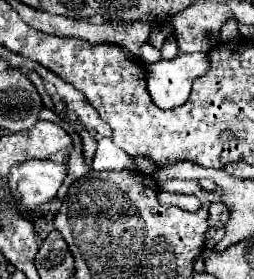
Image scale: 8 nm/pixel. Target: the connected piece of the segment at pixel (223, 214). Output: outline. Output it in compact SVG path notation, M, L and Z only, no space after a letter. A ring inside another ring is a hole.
M211 203L209 207L209 225L211 227L223 227L229 217L229 211L223 203Z

